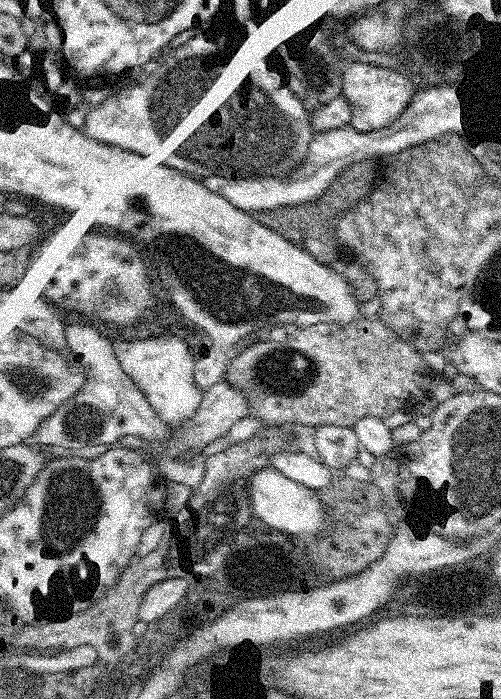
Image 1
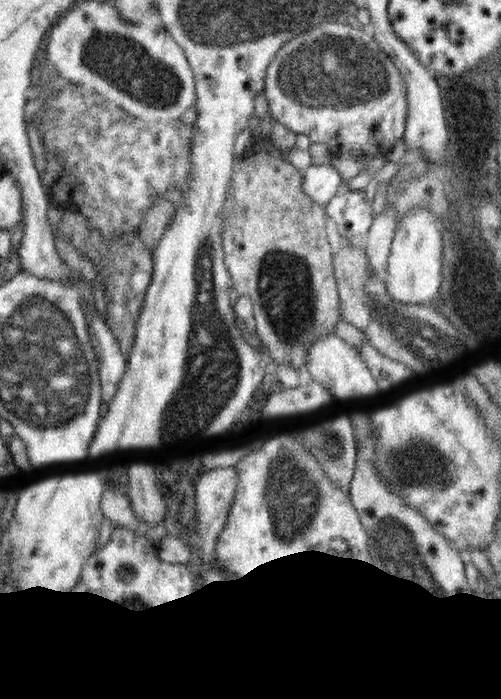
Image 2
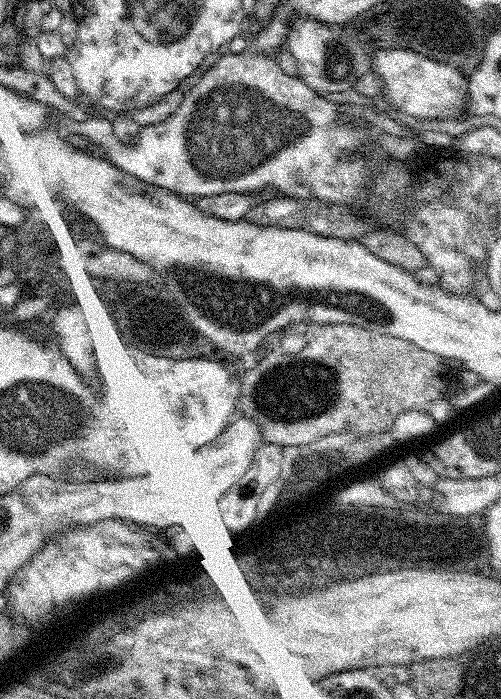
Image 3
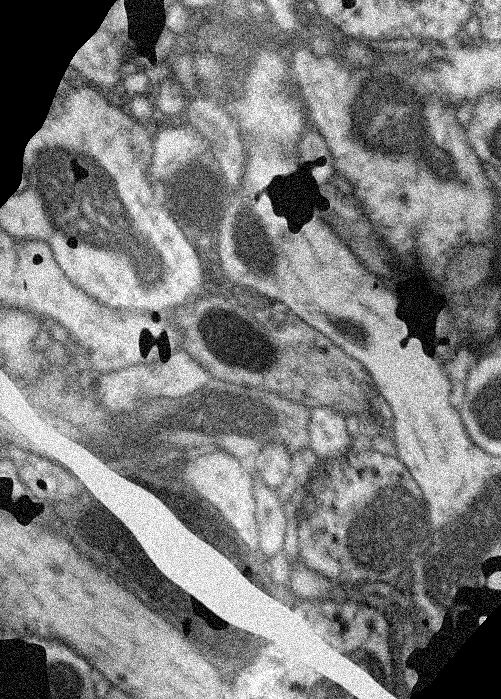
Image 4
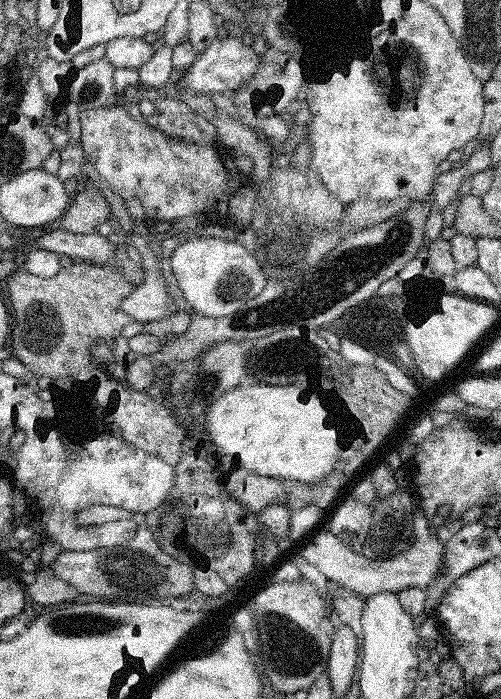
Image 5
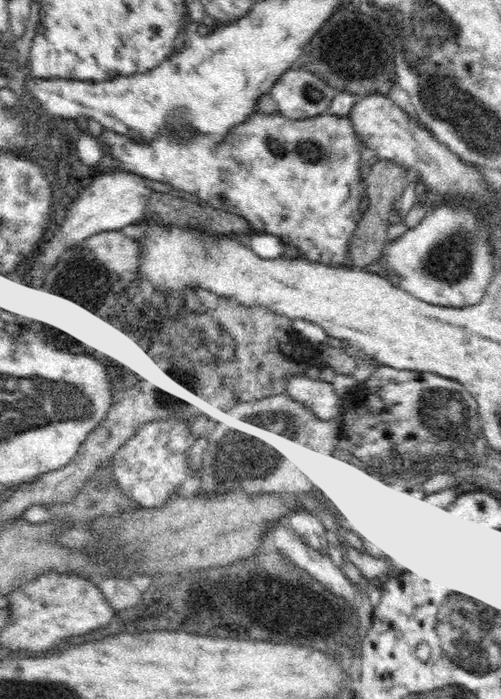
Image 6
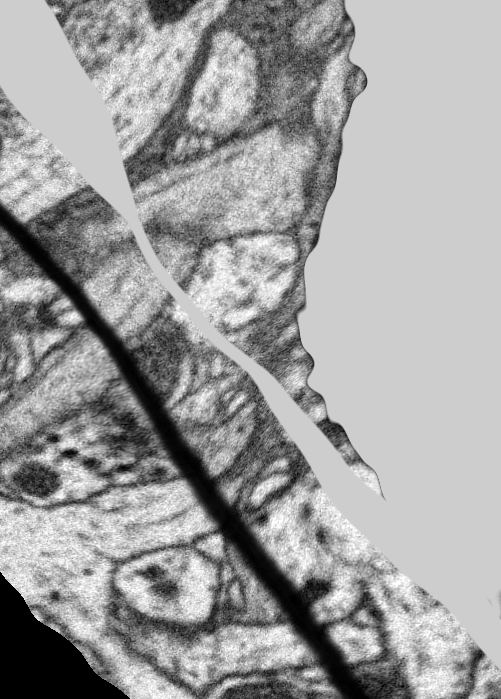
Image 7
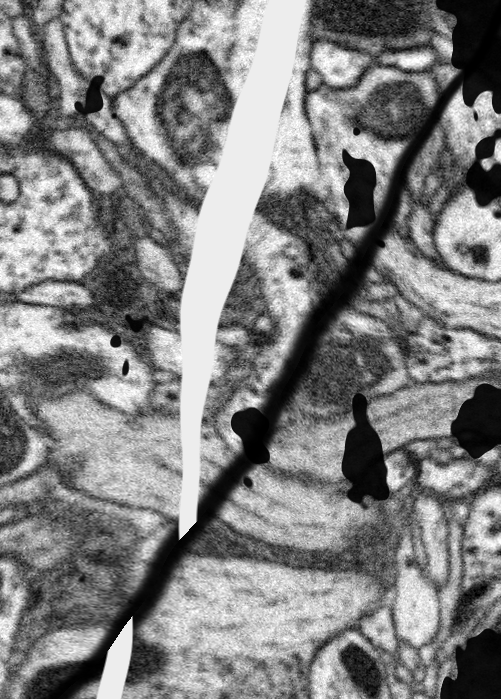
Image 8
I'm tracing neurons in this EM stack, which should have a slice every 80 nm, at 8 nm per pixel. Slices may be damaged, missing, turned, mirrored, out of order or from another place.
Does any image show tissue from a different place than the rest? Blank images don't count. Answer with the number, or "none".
5

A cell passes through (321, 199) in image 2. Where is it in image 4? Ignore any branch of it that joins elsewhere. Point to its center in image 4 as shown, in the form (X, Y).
(328, 434)

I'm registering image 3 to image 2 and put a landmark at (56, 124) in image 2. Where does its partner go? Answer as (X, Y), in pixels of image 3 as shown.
(488, 157)

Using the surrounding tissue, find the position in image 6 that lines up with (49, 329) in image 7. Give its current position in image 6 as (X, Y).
(335, 542)

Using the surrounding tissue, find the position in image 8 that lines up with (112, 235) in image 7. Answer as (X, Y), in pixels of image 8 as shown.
(295, 510)

